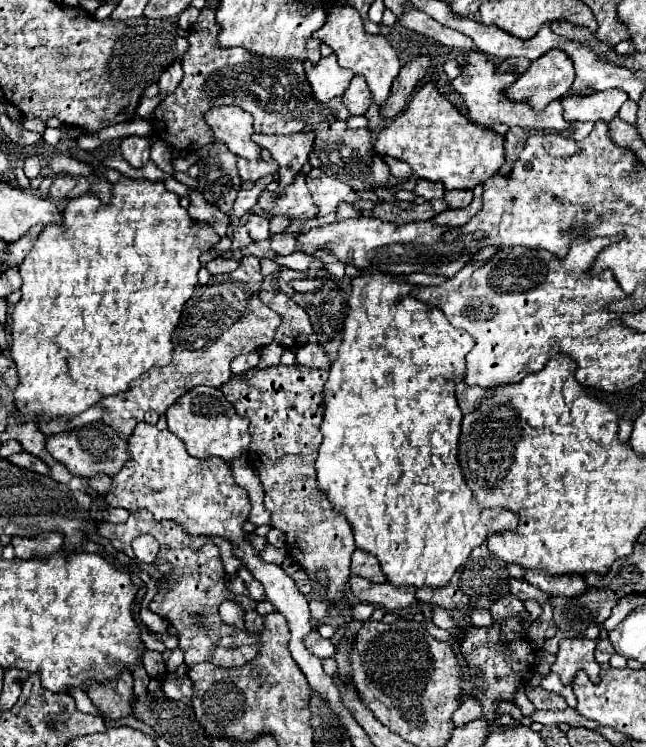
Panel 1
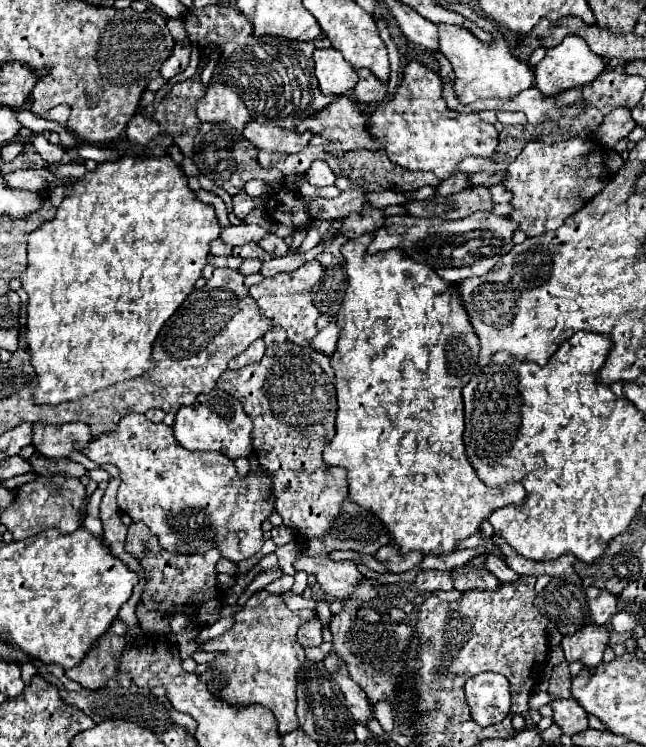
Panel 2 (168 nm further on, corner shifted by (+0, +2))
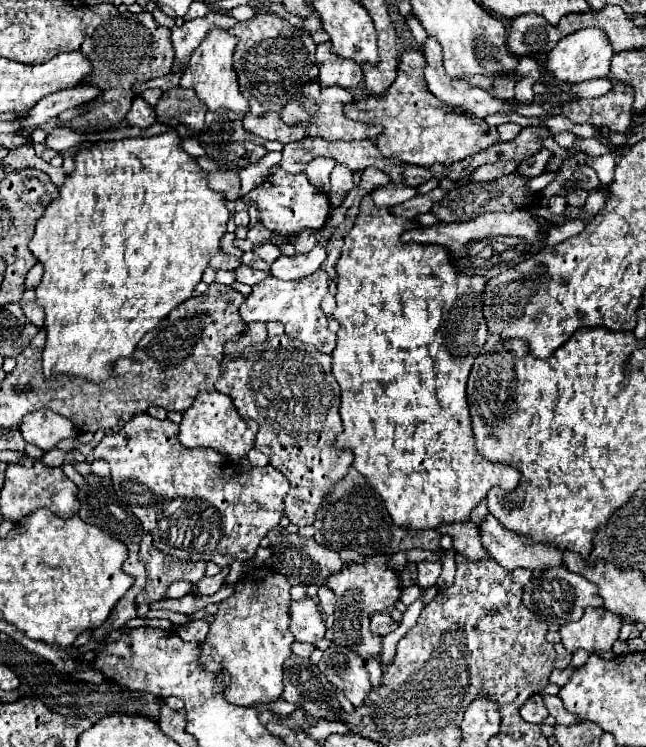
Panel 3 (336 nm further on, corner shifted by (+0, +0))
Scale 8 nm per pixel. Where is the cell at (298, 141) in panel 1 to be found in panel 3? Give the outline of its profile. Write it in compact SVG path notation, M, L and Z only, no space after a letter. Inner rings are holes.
M244 115L244 129L248 133L254 133L262 139L268 141L280 141L282 145L292 143L292 141L302 141L306 137L306 131L302 125L288 127L280 115Z

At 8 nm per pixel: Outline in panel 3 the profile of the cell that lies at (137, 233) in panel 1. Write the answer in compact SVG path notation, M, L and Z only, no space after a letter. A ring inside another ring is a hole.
M168 131L154 137L136 137L136 139L122 139L122 141L112 141L112 143L98 143L92 147L80 147L80 151L74 157L76 171L66 177L66 183L60 187L58 201L54 201L36 223L34 237L28 247L32 255L38 259L38 263L44 267L44 277L40 285L36 287L36 303L46 313L44 327L42 327L42 331L46 331L46 347L42 353L46 377L74 375L90 383L100 383L100 381L110 379L114 373L114 363L118 359L132 357L140 339L150 329L154 329L172 309L176 309L180 303L192 297L194 287L200 283L210 257L220 251L218 241L226 233L226 223L230 217L230 211L226 209L226 199L222 193L216 193L206 185L206 173L196 165L196 161L190 155L186 155L180 149L178 143L180 143L178 133Z

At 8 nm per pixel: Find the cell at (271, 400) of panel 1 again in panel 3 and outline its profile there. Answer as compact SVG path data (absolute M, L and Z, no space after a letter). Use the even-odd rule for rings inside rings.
M288 335L272 337L266 339L264 345L256 345L256 349L248 349L248 353L244 353L244 357L238 357L236 361L226 359L224 373L216 381L216 391L228 395L242 417L254 419L260 425L256 433L254 449L268 455L270 465L276 467L280 473L284 473L284 477L290 481L290 491L284 499L286 505L284 515L290 519L290 523L298 527L312 525L324 497L330 493L330 489L336 483L344 479L346 471L352 465L352 455L348 451L336 451L330 445L336 439L336 435L342 431L342 419L338 413L340 387L332 373L332 357Z

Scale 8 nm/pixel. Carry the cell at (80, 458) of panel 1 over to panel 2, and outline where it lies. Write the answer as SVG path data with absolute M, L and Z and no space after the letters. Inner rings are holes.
M34 423L32 425L32 445L44 457L60 459L68 457L70 451L80 451L92 439L90 427L84 423L64 423L64 425L46 425Z

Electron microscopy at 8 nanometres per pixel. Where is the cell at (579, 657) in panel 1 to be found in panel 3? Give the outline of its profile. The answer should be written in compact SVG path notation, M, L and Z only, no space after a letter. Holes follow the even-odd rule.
M586 609L580 621L560 627L562 645L570 653L578 649L584 649L588 653L612 651L620 627L622 627L620 615L614 615L608 609Z

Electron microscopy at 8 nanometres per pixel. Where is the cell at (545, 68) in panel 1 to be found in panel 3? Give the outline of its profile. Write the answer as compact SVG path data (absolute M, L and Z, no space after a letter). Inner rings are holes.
M584 29L584 31L576 31L564 39L560 39L560 43L556 45L556 49L552 49L548 53L548 61L546 61L546 73L556 79L558 83L582 83L582 81L590 81L590 79L602 79L602 77L610 77L610 61L612 61L612 45L610 41L598 31L598 29Z

